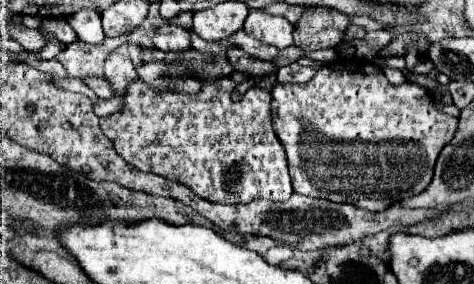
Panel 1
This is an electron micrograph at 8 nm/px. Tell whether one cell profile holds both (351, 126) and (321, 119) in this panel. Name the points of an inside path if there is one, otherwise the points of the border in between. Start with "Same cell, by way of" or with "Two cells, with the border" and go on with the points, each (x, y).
Same cell, by way of (320, 126)

